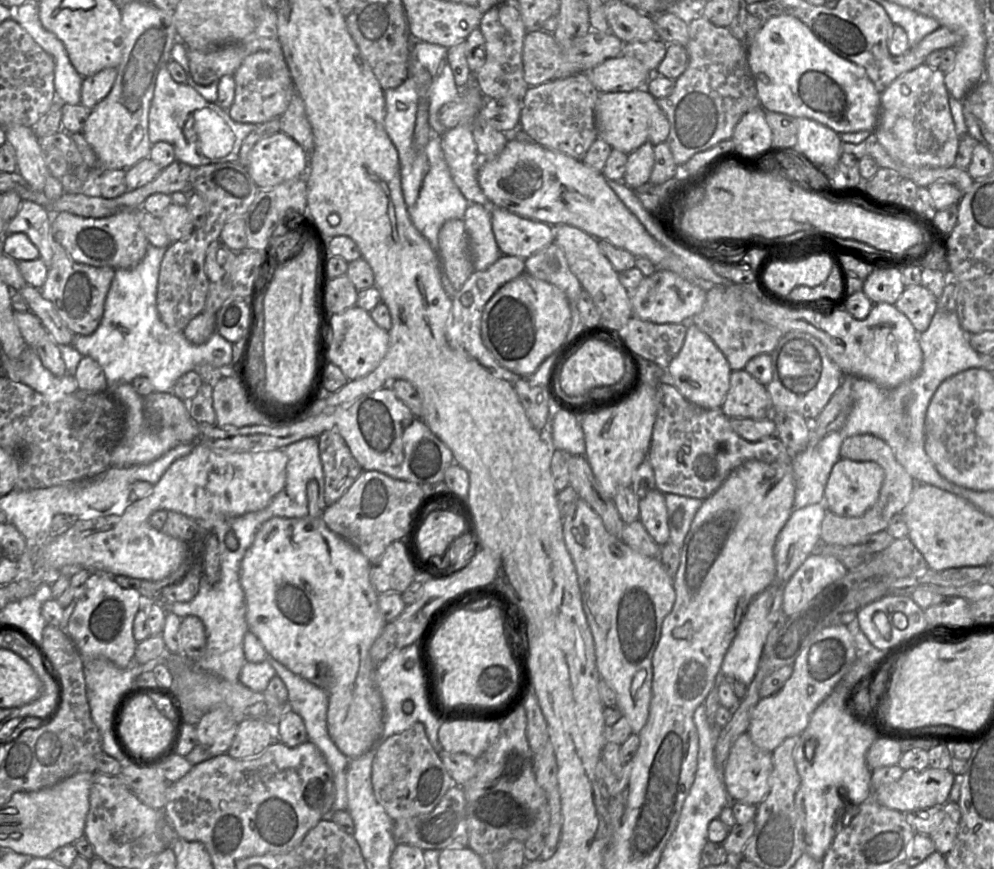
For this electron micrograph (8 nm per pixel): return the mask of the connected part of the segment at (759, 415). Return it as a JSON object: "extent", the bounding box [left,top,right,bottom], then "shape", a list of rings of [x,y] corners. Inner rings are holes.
{"extent":[720,369,772,419],"shape":[[[744,369],[731,372],[730,387],[720,409],[729,418],[764,419],[772,415],[766,386]]]}

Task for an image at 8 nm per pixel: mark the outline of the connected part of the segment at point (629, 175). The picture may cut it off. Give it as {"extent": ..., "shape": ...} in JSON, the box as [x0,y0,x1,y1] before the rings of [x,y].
{"extent":[622,143,654,189],"shape":[[[644,143],[638,149],[628,154],[626,171],[622,182],[636,189],[649,182],[654,166],[654,145]]]}

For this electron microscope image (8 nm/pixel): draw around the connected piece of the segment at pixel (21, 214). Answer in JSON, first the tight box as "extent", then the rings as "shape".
{"extent":[7,200,53,269],"shape":[[[22,200],[17,214],[7,227],[7,234],[13,233],[26,234],[49,269],[53,256],[52,214],[34,202]]]}

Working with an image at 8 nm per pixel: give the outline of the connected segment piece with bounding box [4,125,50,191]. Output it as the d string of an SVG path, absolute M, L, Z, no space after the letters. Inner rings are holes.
M15 125L4 129L6 142L15 151L17 171L32 187L43 191L50 172L33 128Z

